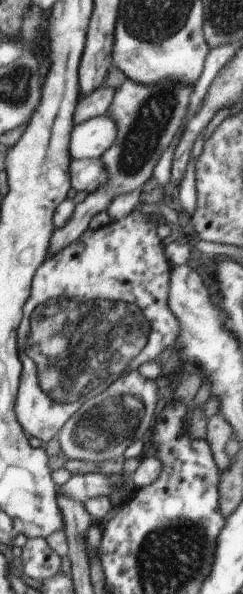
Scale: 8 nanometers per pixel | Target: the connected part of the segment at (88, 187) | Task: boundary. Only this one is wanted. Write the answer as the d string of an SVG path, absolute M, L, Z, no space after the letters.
M101 158L72 161L71 175L72 188L78 193L95 193L107 181L107 170Z

